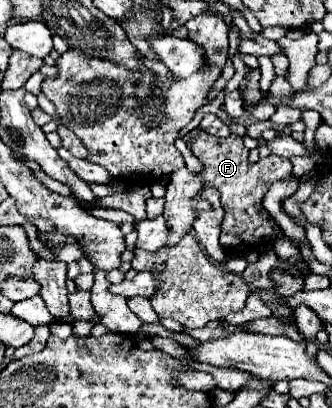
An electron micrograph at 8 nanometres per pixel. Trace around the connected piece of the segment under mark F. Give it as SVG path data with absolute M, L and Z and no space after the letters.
M200 132L190 144L192 154L202 162L204 170L200 172L204 186L216 188L224 206L224 220L220 224L220 244L224 250L262 250L268 242L272 242L274 226L268 220L268 212L262 208L262 198L268 186L274 180L284 180L290 176L290 160L280 156L260 158L256 164L248 162L248 148L242 144L242 138L230 134L228 138L210 136Z

